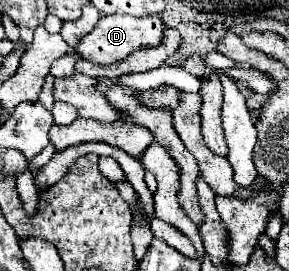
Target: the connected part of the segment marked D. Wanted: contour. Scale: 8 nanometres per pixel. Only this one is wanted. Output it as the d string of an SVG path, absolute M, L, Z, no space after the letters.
M105 16L97 22L97 26L81 38L77 52L87 58L93 64L115 64L125 60L129 54L133 54L139 48L145 46L159 46L165 36L165 24L157 16L145 16L145 18L133 18L133 16Z

